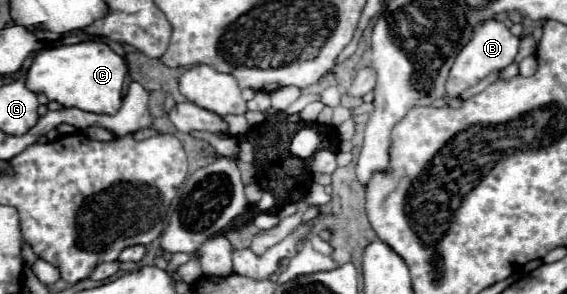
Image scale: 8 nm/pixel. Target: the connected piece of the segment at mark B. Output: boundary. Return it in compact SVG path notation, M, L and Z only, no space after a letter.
M497 19L483 21L481 25L477 25L473 29L473 37L469 39L469 43L457 53L457 59L455 59L449 79L447 79L447 97L455 99L465 89L469 89L475 83L479 83L481 79L485 79L491 71L505 69L509 63L513 63L517 51L519 51L519 37L511 35L509 29L501 21L497 21Z

